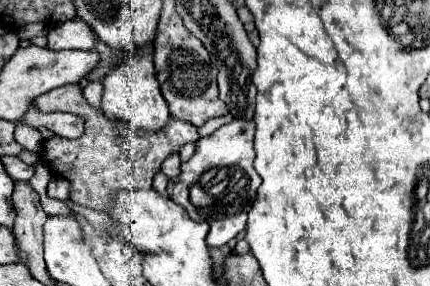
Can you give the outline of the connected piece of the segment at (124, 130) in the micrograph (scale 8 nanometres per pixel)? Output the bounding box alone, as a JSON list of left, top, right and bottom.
[34,84,200,210]

